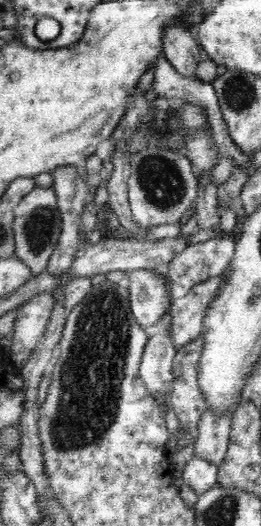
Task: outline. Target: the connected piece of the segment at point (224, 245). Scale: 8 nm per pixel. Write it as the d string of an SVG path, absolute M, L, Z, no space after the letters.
M236 235L216 237L186 247L172 259L166 273L170 281L192 291L196 285L226 273L234 255L236 255Z

